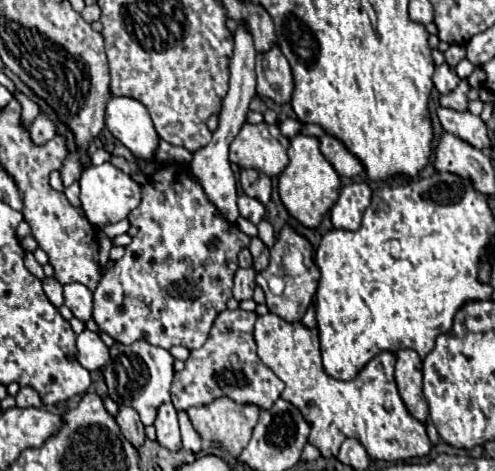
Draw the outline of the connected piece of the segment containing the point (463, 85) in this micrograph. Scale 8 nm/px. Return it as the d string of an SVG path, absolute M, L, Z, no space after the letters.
M463 79L455 91L451 91L449 95L441 95L441 105L443 107L449 107L449 109L455 109L455 111L467 111L467 93L469 93L469 81Z

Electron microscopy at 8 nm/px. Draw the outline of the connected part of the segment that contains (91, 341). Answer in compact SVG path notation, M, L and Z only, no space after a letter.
M85 329L77 337L77 349L79 349L79 355L77 355L79 363L89 371L95 371L109 361L107 345L101 341L101 337L97 333L93 333L89 329Z

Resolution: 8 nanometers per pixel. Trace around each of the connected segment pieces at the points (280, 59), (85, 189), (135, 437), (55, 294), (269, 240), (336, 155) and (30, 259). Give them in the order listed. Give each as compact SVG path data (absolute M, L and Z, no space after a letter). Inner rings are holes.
M275 45L269 53L257 55L257 93L269 97L271 101L283 105L291 101L293 93L293 73L291 67Z
M103 163L99 167L87 167L79 179L79 185L81 185L81 209L89 219L89 223L97 229L125 219L139 205L139 193L141 193L139 183L133 181L131 175L113 167L111 163Z
M119 407L119 413L117 413L115 421L121 427L123 435L131 441L131 445L135 449L139 449L145 441L145 427L141 425L141 421L137 417L137 411L129 409L129 407Z
M45 279L43 281L43 289L45 289L45 295L49 297L49 301L55 305L55 307L61 307L63 305L63 287L57 279Z
M261 221L257 229L259 229L259 239L261 239L267 247L273 247L273 243L275 243L275 235L273 235L273 227L271 227L271 223L269 223L269 221Z
M323 135L319 137L319 147L321 147L321 153L325 155L325 159L333 165L333 169L341 175L341 177L355 177L363 171L363 165L361 161L351 155L345 145L341 141L337 141L335 137L331 135Z
M27 251L27 253L25 253L25 267L27 267L27 269L29 269L37 279L41 279L41 281L45 279L43 267L35 261L35 257L33 257L33 253L31 253L31 251Z

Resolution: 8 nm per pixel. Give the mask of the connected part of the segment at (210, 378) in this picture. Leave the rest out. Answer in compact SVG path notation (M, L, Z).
M225 309L217 315L209 339L201 349L191 351L185 361L185 369L175 373L171 399L177 411L187 411L189 407L209 405L219 397L229 397L241 405L257 405L259 409L271 409L271 405L281 395L281 379L261 365L257 357L257 345L253 339L253 325L257 315L253 311L231 311Z

